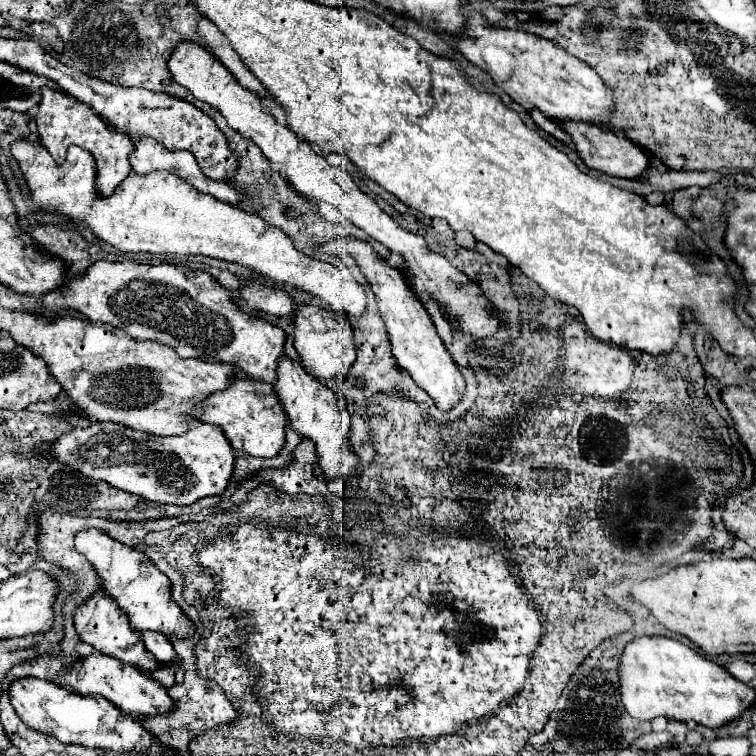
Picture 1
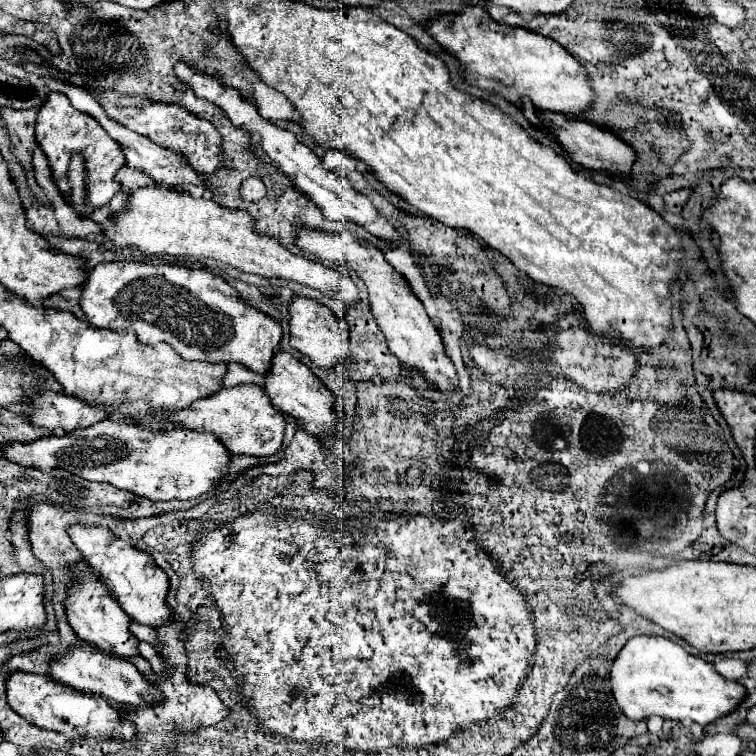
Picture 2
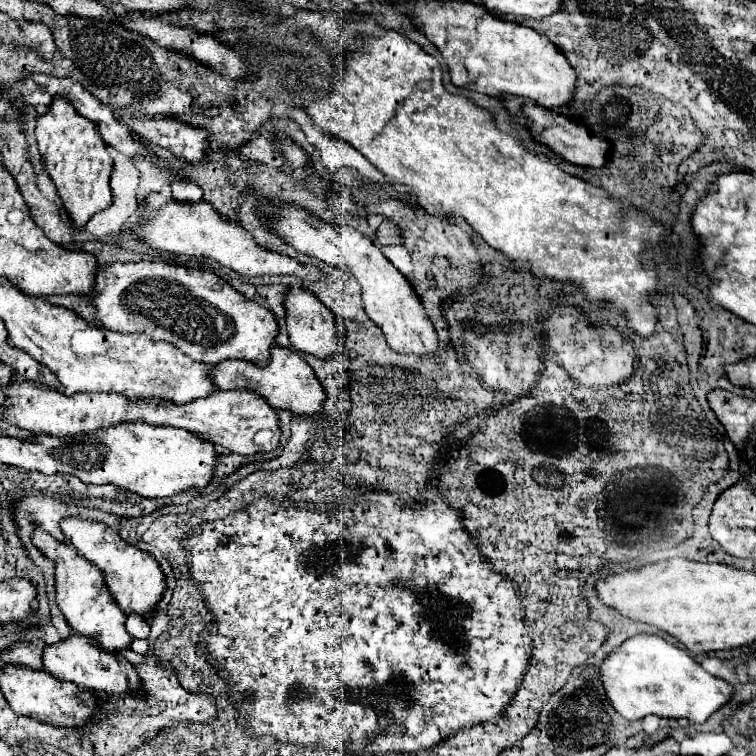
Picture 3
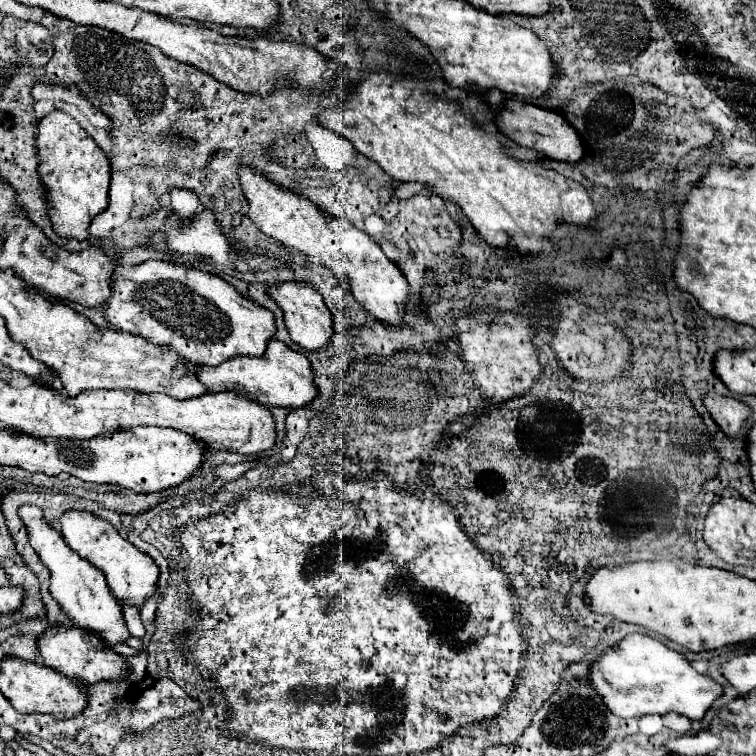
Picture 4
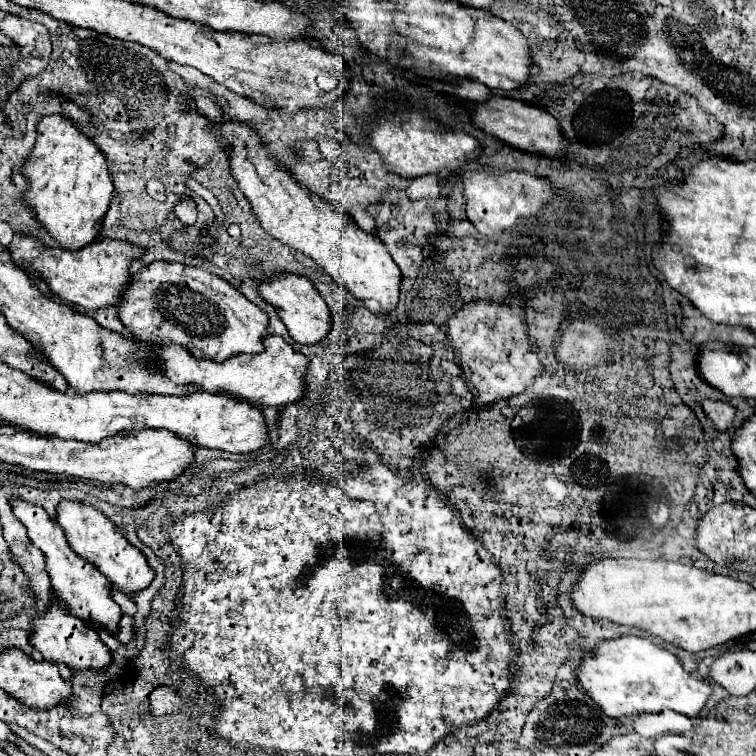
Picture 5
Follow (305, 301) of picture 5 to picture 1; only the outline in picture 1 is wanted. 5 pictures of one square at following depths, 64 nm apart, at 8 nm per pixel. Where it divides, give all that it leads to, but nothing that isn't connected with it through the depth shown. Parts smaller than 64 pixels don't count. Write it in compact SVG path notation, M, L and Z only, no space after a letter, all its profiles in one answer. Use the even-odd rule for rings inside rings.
M298 304L294 308L294 348L302 358L302 366L320 380L346 374L356 360L352 326L346 316L312 304Z

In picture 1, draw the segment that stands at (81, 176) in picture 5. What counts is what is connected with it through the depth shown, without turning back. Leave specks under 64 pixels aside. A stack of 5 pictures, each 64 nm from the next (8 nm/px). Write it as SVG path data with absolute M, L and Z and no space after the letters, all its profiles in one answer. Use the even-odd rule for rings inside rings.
M42 88L42 100L36 114L38 140L52 154L52 158L62 164L66 160L68 146L80 146L90 152L96 160L96 186L100 188L100 196L110 196L118 184L132 172L128 154L134 150L132 142L124 134L110 132L100 116L92 110L92 106L84 102L76 102L72 96L62 92L52 92L50 88Z

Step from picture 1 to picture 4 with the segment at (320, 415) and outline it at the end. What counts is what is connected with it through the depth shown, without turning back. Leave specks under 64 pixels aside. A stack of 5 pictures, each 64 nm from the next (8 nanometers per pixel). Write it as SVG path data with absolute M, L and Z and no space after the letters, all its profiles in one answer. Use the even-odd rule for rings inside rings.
M272 338L268 342L268 348L266 348L266 354L256 358L256 356L236 356L234 360L226 360L222 362L220 366L198 366L198 372L196 372L198 380L204 384L204 388L208 392L236 392L240 396L246 396L250 400L256 400L258 404L266 406L266 408L274 408L274 406L280 406L280 408L302 408L306 404L310 404L314 398L316 398L316 388L314 388L314 380L312 380L312 368L310 368L310 362L304 354L300 352L294 352L290 346L286 346L284 342Z

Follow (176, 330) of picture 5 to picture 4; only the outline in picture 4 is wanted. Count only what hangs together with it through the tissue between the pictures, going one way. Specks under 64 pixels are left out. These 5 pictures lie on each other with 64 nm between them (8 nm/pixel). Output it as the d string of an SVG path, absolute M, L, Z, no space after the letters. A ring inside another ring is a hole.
M148 260L134 268L118 266L112 274L112 280L112 296L104 304L106 320L122 332L142 336L152 344L170 346L176 352L180 352L180 356L196 364L218 366L234 356L264 356L266 344L276 332L274 316L270 310L238 294L234 286L224 282L220 276L214 276L198 268L186 268L164 260Z

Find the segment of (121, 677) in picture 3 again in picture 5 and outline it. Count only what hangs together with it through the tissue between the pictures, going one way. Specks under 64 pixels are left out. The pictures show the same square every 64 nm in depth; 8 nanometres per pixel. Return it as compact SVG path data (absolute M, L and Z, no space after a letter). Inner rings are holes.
M52 598L52 604L32 622L30 630L30 644L42 652L44 660L54 664L66 664L72 670L102 670L112 662L110 650L102 640L98 638L98 632L94 628L88 628L84 620L72 616L68 608L64 608L64 602L58 598Z

